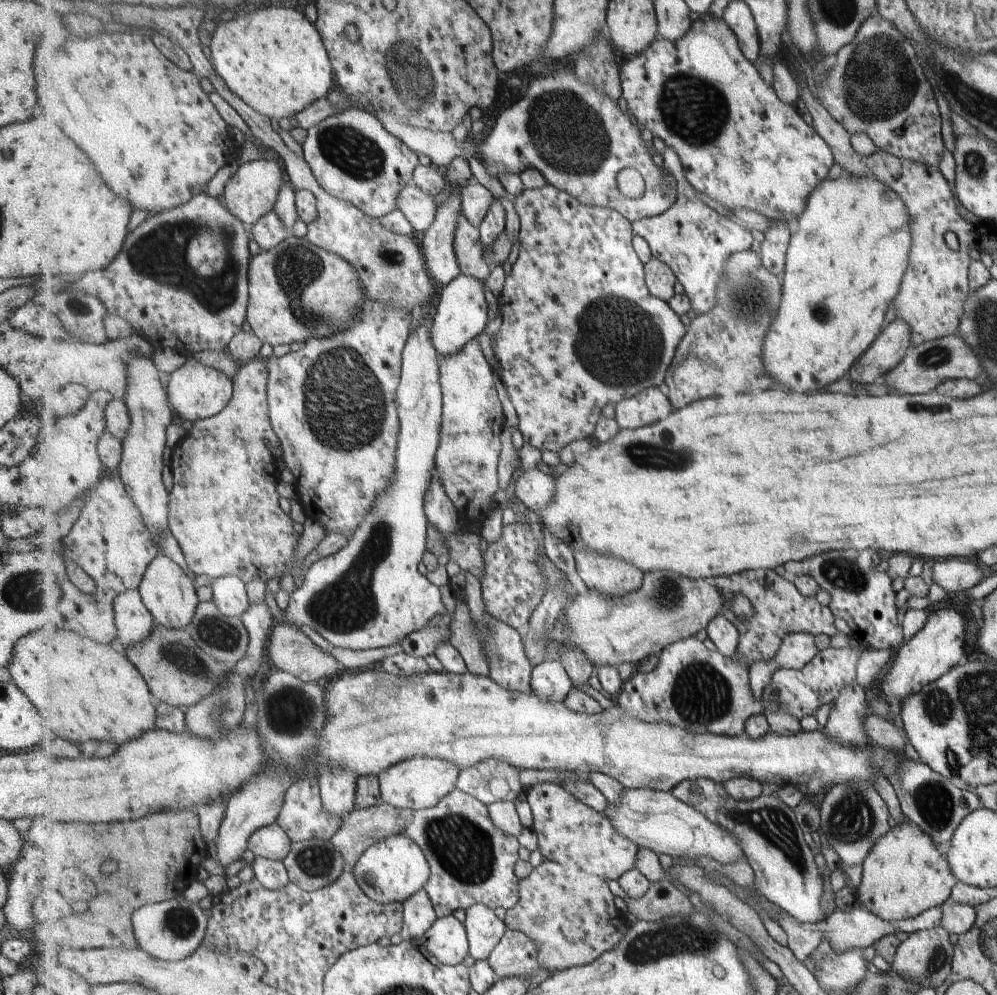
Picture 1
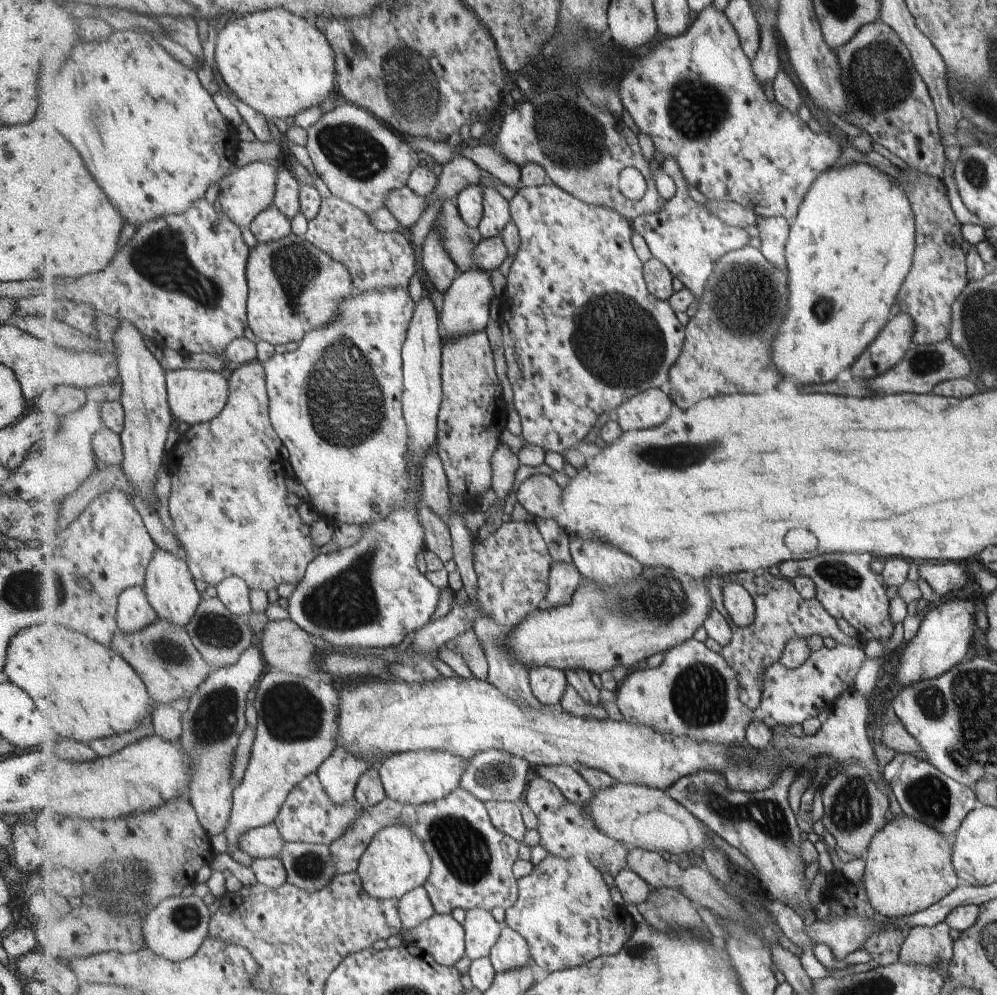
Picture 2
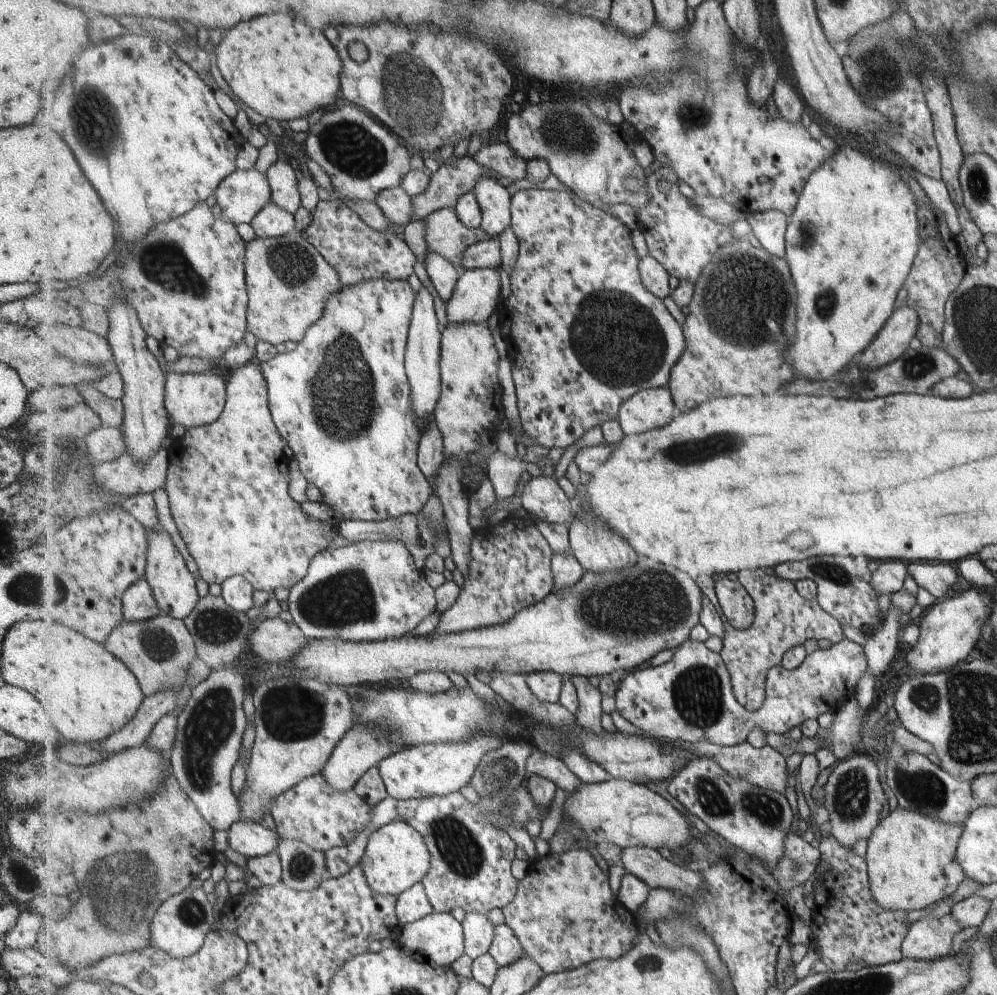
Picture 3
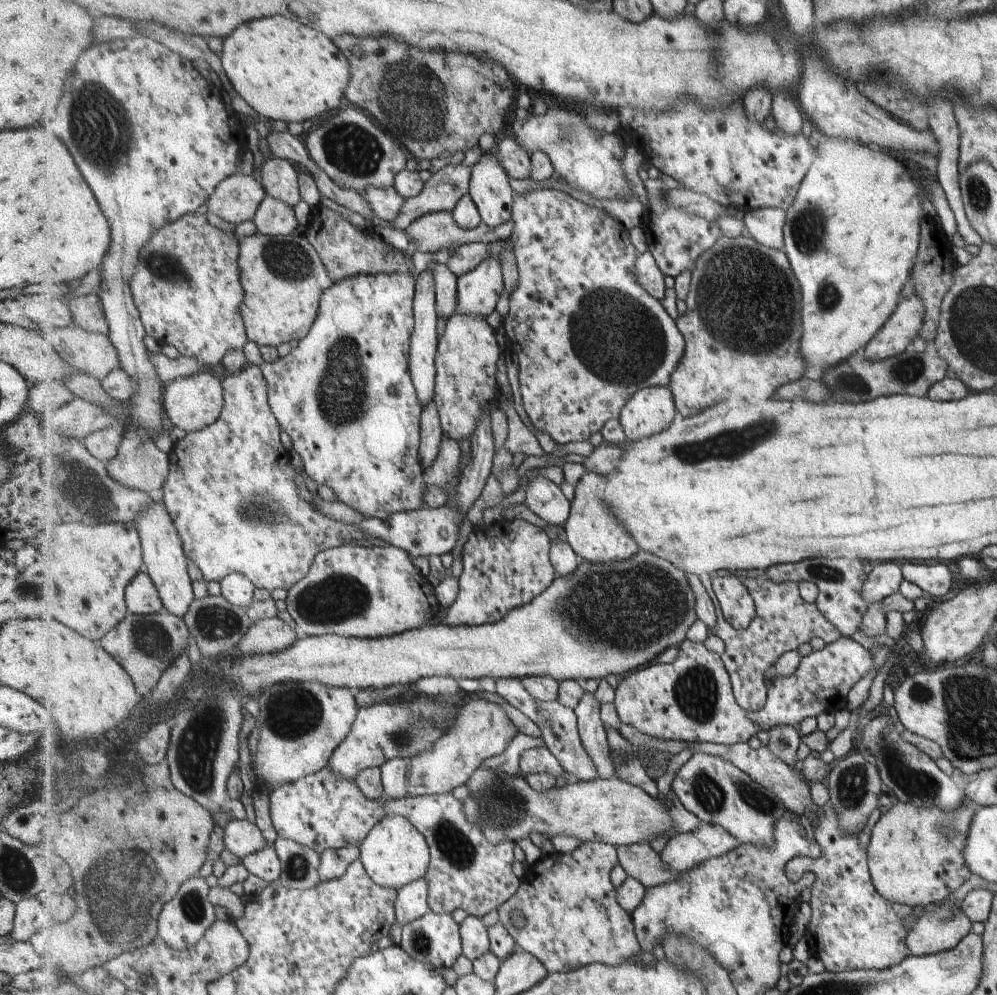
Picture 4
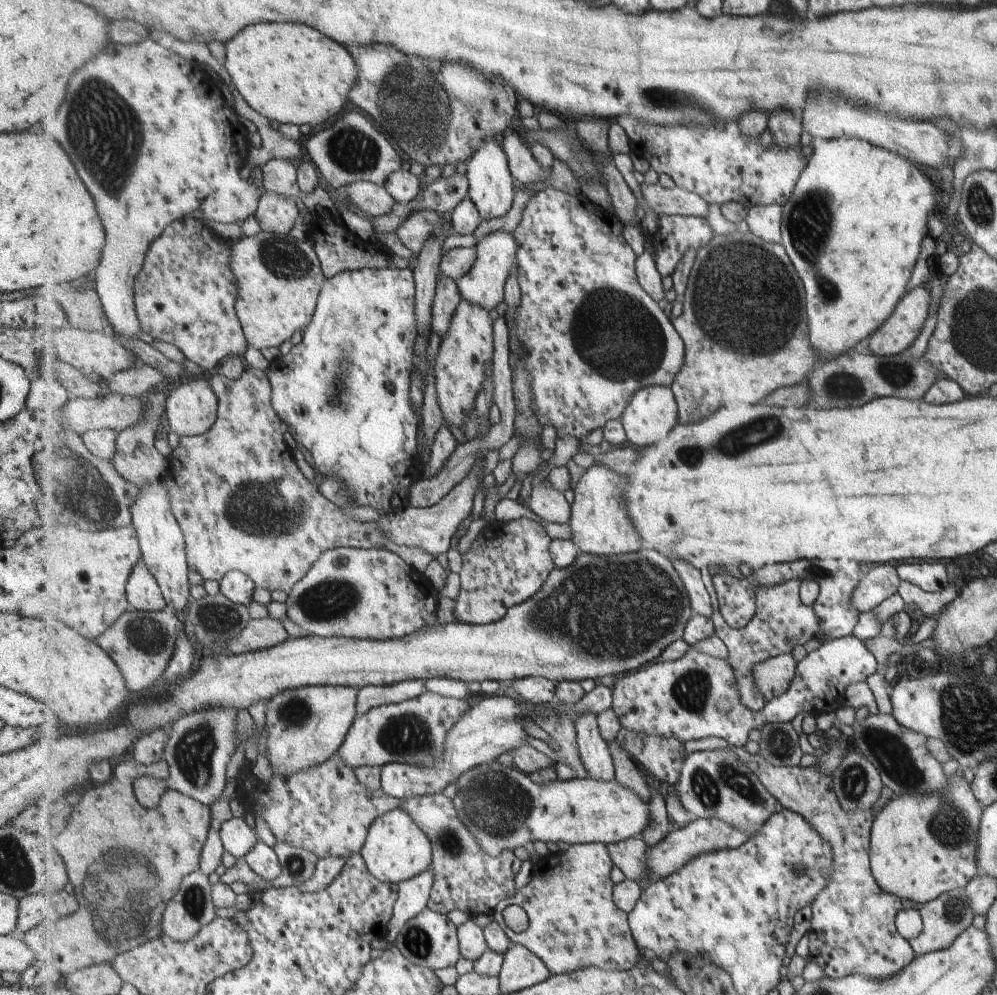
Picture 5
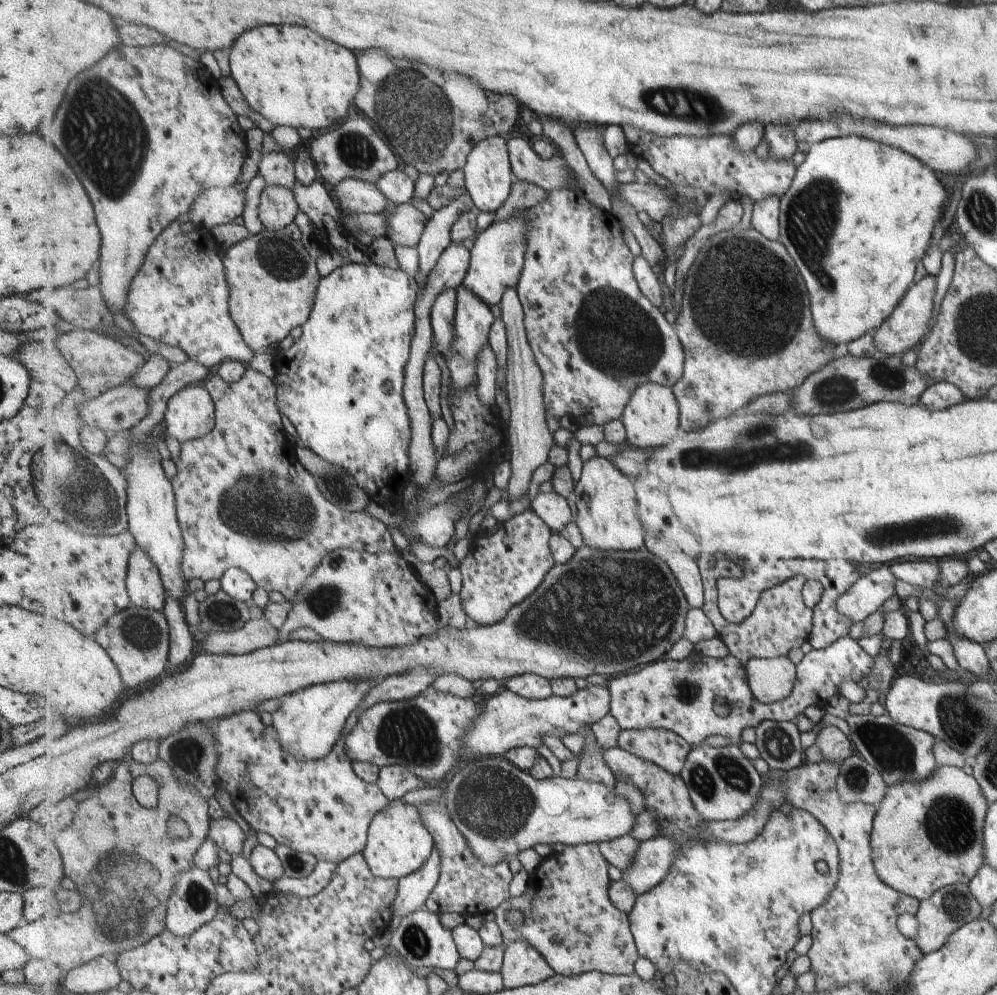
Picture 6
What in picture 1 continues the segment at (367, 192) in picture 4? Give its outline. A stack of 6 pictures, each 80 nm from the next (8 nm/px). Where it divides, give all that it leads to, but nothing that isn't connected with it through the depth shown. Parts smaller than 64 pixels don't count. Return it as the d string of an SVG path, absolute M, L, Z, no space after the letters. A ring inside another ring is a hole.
M415 184L406 186L400 192L397 209L401 209L415 230L423 234L430 229L438 212L433 196L429 196Z

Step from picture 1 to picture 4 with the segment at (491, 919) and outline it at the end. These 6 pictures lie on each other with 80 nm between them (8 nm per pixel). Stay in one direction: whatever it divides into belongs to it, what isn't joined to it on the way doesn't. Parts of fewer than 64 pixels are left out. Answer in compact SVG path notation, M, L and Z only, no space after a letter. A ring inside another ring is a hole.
M469 915L461 923L463 955L474 961L490 951L489 928L481 922L480 917Z

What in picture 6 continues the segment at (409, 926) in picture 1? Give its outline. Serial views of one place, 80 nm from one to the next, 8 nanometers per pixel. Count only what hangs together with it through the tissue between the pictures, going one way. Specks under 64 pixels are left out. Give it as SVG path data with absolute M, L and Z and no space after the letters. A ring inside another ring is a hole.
M434 848L430 860L418 871L400 879L398 897L394 902L393 932L407 915L417 912L425 906L428 896L433 892L440 879L442 856L438 848Z

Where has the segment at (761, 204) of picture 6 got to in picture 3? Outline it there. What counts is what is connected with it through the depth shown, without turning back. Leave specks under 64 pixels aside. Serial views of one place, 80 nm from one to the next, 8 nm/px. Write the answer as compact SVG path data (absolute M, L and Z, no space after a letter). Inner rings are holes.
M781 211L748 213L747 219L751 233L772 255L785 258L788 216Z

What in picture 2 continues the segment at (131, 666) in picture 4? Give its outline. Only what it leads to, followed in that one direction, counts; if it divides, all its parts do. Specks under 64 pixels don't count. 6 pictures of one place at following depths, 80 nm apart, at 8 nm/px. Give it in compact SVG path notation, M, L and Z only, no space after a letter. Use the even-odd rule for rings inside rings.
M161 618L135 633L120 630L115 635L112 648L140 674L150 698L167 705L177 698L190 700L209 674L215 671L198 651L186 627Z

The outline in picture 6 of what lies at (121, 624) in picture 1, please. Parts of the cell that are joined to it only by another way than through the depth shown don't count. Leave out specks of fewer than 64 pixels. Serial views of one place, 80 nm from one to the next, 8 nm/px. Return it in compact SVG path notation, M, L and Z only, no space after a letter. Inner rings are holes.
M140 546L130 556L127 588L133 606L163 611L167 592L155 561Z

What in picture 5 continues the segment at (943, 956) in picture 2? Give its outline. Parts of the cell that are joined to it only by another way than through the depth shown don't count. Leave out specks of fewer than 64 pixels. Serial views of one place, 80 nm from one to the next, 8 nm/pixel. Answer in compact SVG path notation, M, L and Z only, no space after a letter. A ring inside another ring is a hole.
M954 888L953 890L942 892L933 900L919 905L917 909L922 927L918 935L908 940L915 956L947 948L954 941L954 938L970 925L973 916L972 908L966 897L966 891L962 888Z

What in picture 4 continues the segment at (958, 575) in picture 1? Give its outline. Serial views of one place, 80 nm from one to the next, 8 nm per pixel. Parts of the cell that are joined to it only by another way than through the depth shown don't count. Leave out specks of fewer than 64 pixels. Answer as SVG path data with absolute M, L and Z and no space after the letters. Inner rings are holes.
M905 562L901 566L902 578L917 585L923 592L933 596L943 596L951 588L951 576L947 566L935 564L913 564Z

